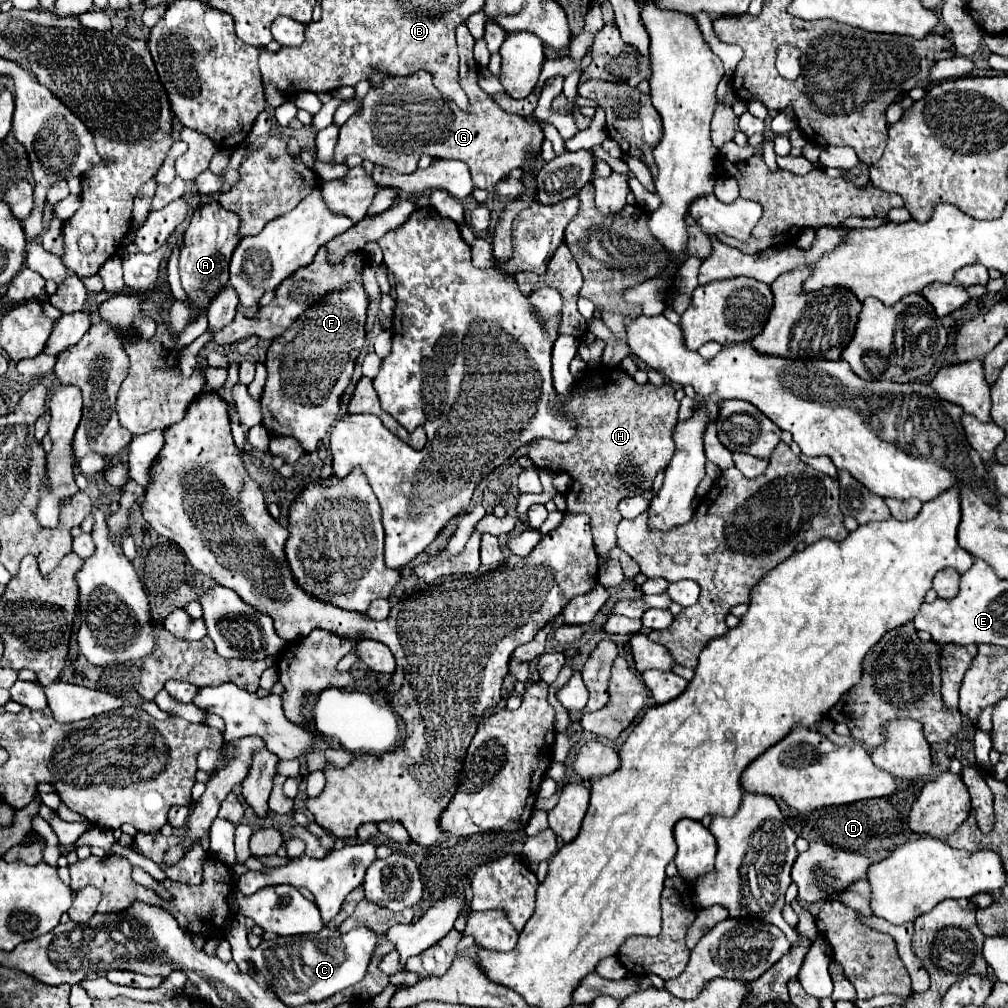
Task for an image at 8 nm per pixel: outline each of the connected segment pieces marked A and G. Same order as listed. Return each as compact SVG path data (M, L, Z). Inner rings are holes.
M200 195L200 209L194 211L192 221L186 229L184 235L184 245L180 251L180 277L182 277L182 287L190 297L190 303L182 303L182 301L174 301L168 307L168 321L170 321L170 329L172 333L180 335L184 331L184 327L190 323L192 315L196 315L200 309L206 309L208 303L212 301L212 297L228 285L228 263L232 257L234 247L238 245L238 225L240 225L240 217L232 211L226 211L216 199L212 199L210 195Z
M464 23L456 28L456 41L460 55L462 89L470 99L468 111L458 109L440 93L436 93L432 77L424 71L408 77L392 77L388 73L376 71L370 77L372 87L360 101L360 109L340 129L334 159L342 163L344 157L356 153L362 159L372 161L374 165L390 167L398 173L414 173L424 153L432 157L460 159L466 161L466 165L470 167L474 185L486 189L490 197L496 197L498 193L494 191L494 185L500 179L508 177L514 167L520 167L524 163L526 147L532 147L534 153L540 151L544 133L526 117L504 113L492 101L492 97L480 89L478 65L472 57L474 37Z

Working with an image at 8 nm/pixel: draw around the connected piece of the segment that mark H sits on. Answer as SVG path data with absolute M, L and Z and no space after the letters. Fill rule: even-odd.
M598 365L586 369L586 373L578 379L578 391L572 395L570 401L562 405L562 415L572 417L576 423L576 433L570 441L558 443L554 439L536 439L528 445L528 457L534 461L538 469L562 471L572 477L572 487L566 491L566 511L568 513L588 513L594 545L598 555L606 555L610 549L617 546L616 530L622 516L616 511L621 499L642 495L652 489L654 477L666 469L674 455L674 441L672 431L678 423L678 407L680 403L674 397L674 389L670 385L654 387L650 383L638 385L634 377L630 377L620 367L606 367Z

